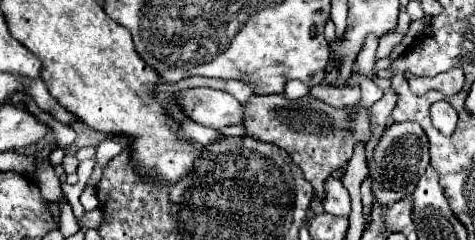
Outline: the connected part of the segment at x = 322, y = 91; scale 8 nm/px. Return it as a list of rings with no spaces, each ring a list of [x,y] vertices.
[[[318,84],[314,88],[310,88],[310,94],[312,98],[318,98],[330,106],[336,106],[336,108],[344,108],[344,106],[352,106],[352,104],[358,104],[360,102],[360,86],[342,86],[342,88],[332,88],[328,84]]]

